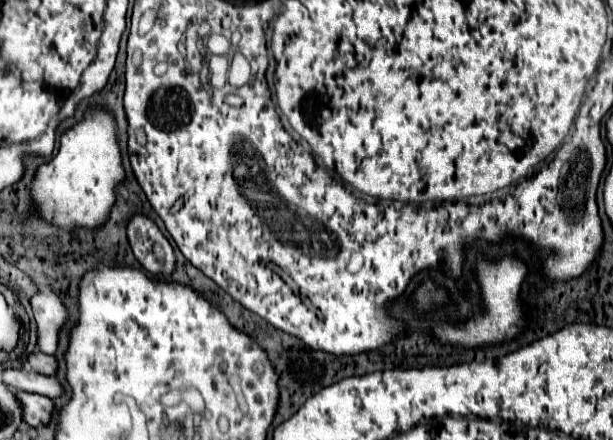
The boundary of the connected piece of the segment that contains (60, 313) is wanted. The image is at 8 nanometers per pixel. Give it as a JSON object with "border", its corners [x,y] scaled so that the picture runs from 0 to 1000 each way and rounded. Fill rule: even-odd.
{"border":[[[65,657],[49,680],[55,725],[59,725],[59,757],[62,757],[62,793],[75,807],[85,807],[95,784],[95,748],[108,730],[111,711],[98,680],[82,657]]]}

